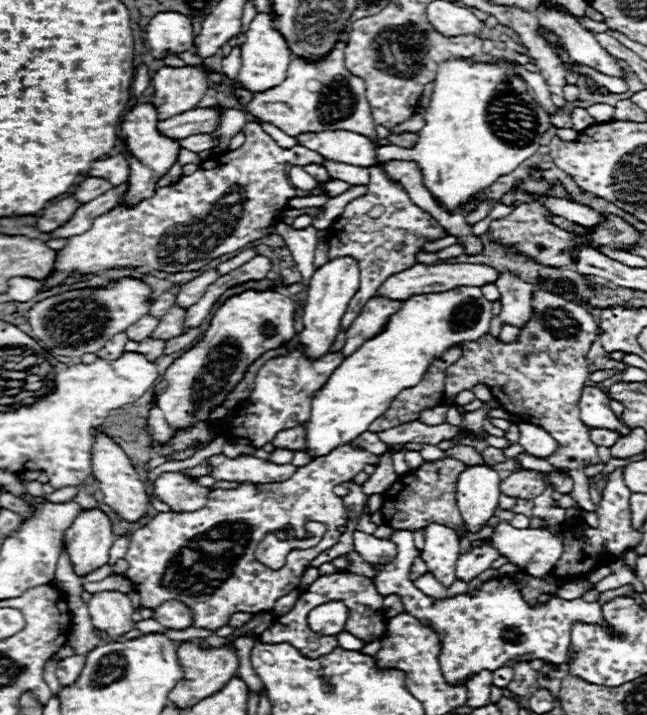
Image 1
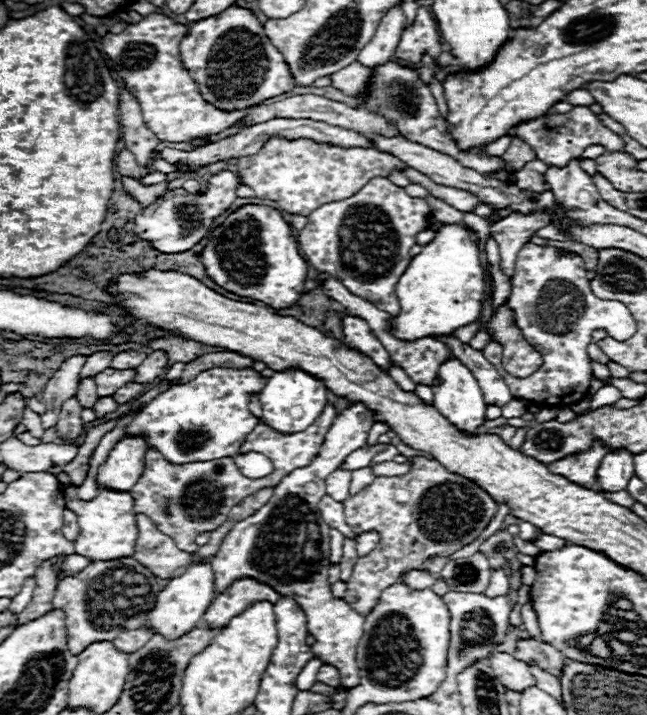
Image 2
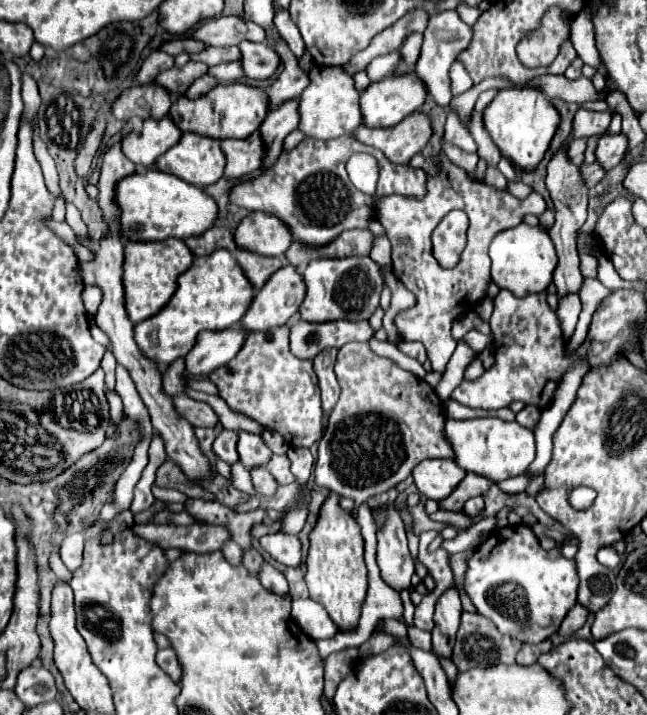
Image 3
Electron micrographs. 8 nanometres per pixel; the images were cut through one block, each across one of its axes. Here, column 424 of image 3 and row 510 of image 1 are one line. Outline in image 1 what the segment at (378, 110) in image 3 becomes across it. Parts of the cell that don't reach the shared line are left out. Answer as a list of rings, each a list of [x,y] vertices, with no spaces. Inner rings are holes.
[[[84,510],[66,532],[66,550],[72,570],[84,576],[108,564],[108,550],[114,542],[110,520],[100,510]]]

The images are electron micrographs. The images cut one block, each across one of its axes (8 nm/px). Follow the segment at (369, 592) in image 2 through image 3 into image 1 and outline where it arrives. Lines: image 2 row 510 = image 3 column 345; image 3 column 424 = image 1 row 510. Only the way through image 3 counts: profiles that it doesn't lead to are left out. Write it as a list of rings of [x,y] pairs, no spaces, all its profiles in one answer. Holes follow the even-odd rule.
[[[446,458],[432,464],[422,464],[420,468],[400,476],[394,486],[382,494],[382,516],[386,518],[384,524],[392,530],[418,530],[430,522],[442,522],[444,526],[454,526],[454,530],[464,532],[460,510],[456,506],[456,482],[464,470],[466,466],[460,460]]]

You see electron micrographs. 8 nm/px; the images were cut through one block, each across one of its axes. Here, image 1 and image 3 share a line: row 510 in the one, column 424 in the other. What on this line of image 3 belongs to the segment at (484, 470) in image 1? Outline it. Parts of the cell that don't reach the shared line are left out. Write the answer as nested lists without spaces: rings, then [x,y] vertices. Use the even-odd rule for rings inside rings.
[[[428,458],[414,468],[412,476],[414,484],[426,498],[440,502],[448,498],[450,492],[462,482],[466,470],[456,466],[450,458]]]

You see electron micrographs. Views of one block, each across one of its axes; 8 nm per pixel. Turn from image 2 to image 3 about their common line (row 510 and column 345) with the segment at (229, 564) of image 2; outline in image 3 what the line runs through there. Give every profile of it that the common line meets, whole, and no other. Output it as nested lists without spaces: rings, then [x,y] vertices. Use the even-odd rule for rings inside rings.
[[[346,256],[312,260],[304,270],[308,294],[300,306],[302,320],[328,322],[328,320],[368,320],[380,302],[384,278],[380,266],[370,256]]]

